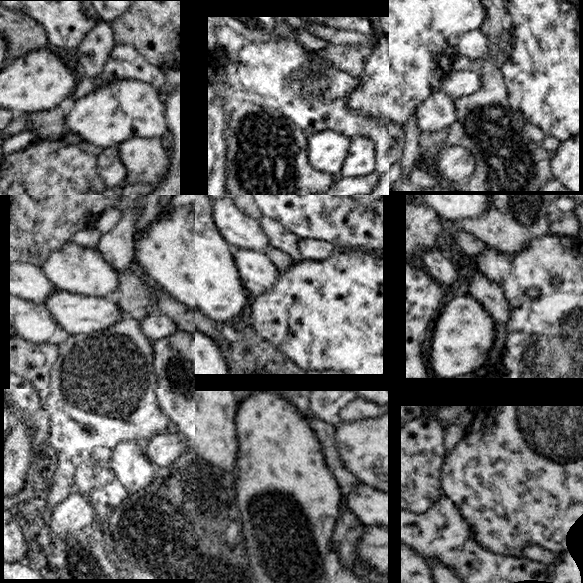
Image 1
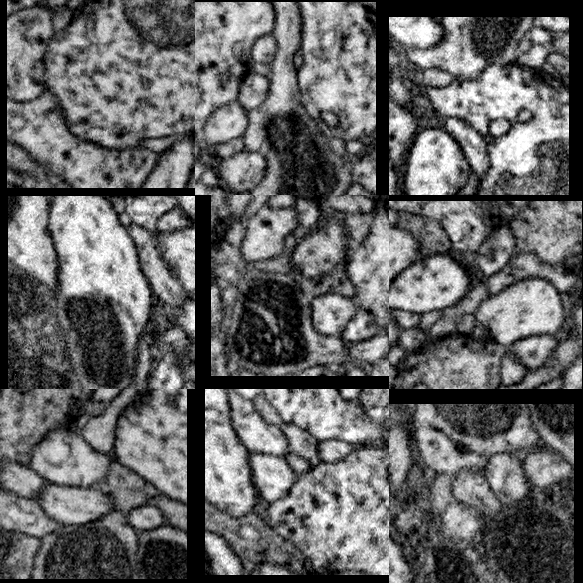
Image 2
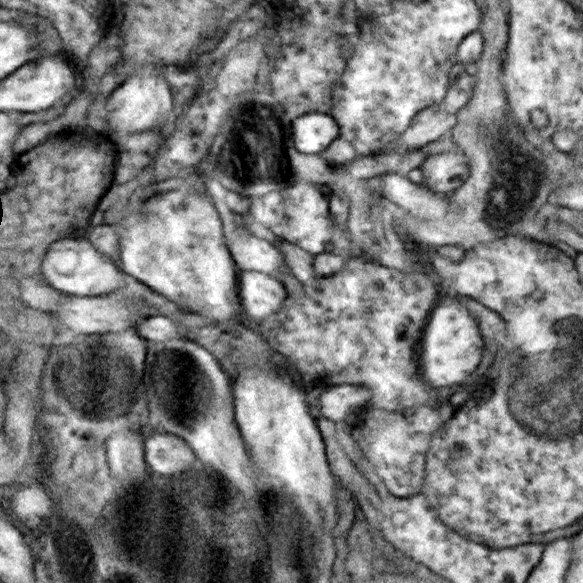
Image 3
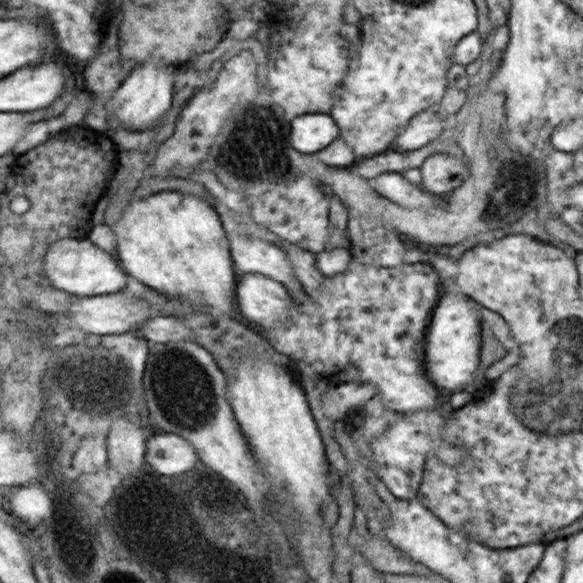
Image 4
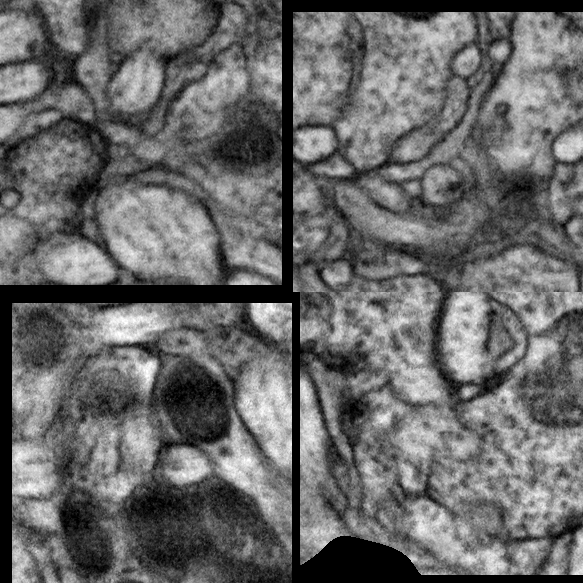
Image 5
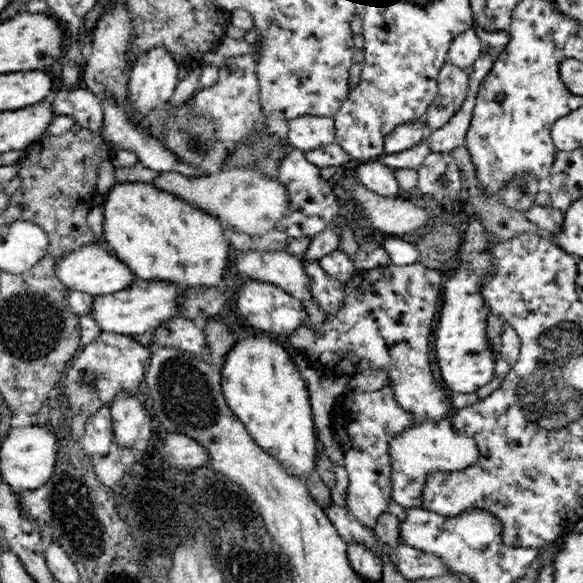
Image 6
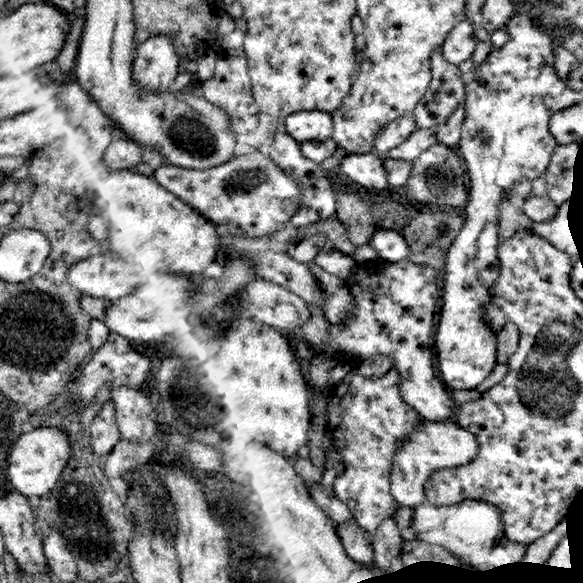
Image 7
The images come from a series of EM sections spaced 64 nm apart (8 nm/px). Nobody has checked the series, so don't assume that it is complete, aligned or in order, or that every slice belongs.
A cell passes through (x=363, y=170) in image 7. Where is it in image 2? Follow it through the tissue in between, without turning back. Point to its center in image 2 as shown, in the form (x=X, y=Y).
(x=412, y=28)

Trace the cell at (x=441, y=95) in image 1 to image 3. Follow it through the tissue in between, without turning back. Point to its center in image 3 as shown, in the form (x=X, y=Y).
(x=434, y=123)

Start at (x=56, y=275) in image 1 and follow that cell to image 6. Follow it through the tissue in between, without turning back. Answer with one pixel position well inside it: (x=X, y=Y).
(x=95, y=269)

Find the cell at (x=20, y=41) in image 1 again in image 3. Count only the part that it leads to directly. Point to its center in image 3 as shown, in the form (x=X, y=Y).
(x=51, y=44)

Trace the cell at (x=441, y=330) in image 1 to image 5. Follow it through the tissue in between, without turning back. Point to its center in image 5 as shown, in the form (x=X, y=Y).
(x=464, y=332)

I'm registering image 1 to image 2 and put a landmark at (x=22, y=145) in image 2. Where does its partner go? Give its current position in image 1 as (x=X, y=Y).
(x=416, y=557)

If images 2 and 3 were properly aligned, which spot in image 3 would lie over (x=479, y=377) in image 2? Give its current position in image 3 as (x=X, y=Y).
(x=92, y=176)

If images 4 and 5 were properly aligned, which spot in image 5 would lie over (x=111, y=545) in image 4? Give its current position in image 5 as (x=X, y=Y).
(x=122, y=556)

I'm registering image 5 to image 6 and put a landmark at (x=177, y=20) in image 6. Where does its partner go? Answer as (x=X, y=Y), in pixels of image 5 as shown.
(x=167, y=13)

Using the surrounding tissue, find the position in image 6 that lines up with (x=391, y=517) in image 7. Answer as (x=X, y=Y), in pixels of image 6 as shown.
(x=394, y=523)

